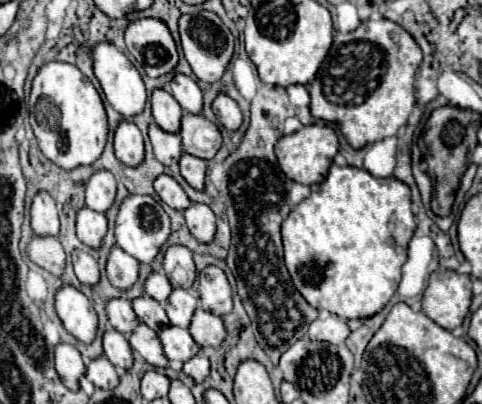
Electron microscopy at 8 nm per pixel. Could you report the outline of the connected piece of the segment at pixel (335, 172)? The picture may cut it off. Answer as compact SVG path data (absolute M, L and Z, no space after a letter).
M336 163L330 165L328 169L328 175L322 183L314 185L312 187L312 193L302 201L298 203L290 215L282 221L282 241L284 241L284 263L286 263L286 269L292 277L292 283L294 287L302 293L302 297L316 309L326 309L328 313L334 313L342 319L366 319L366 317L372 317L376 315L378 311L384 309L384 305L390 301L390 297L396 293L398 289L398 283L400 283L400 269L406 261L406 247L408 247L408 241L416 229L416 223L414 223L414 215L410 211L410 189L394 179L394 177L388 177L388 179L378 179L378 177L372 177L366 169L358 169L358 167L338 167Z

